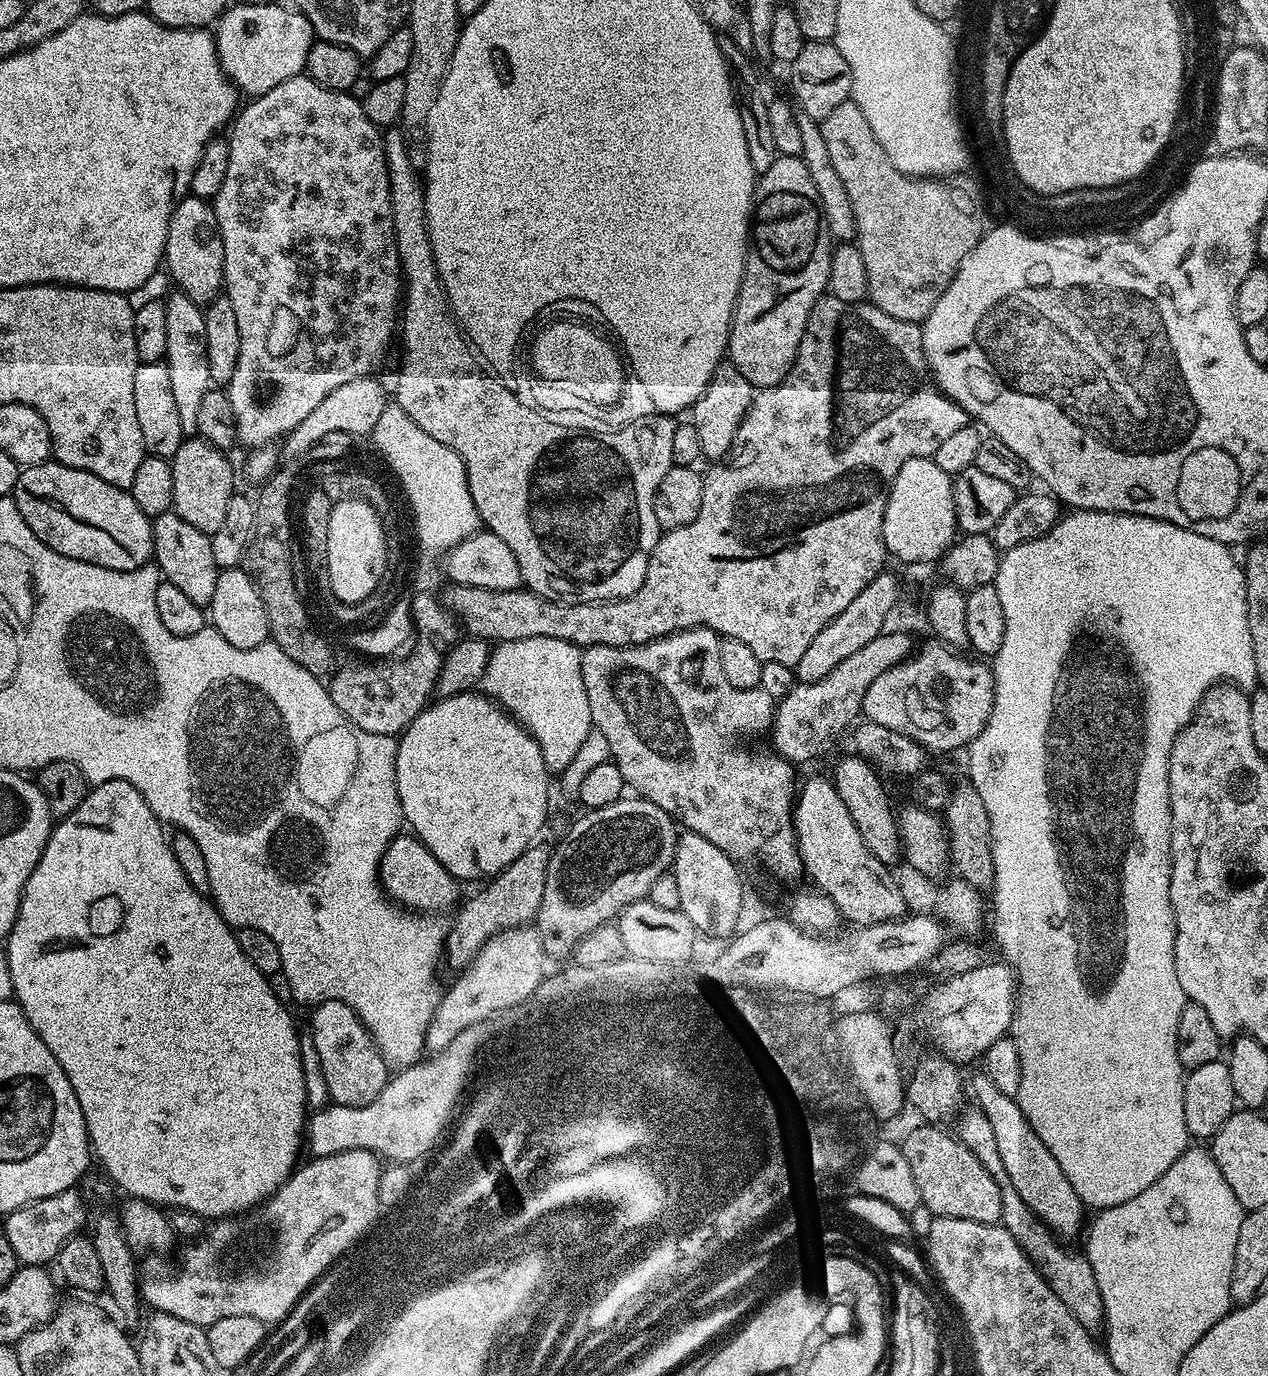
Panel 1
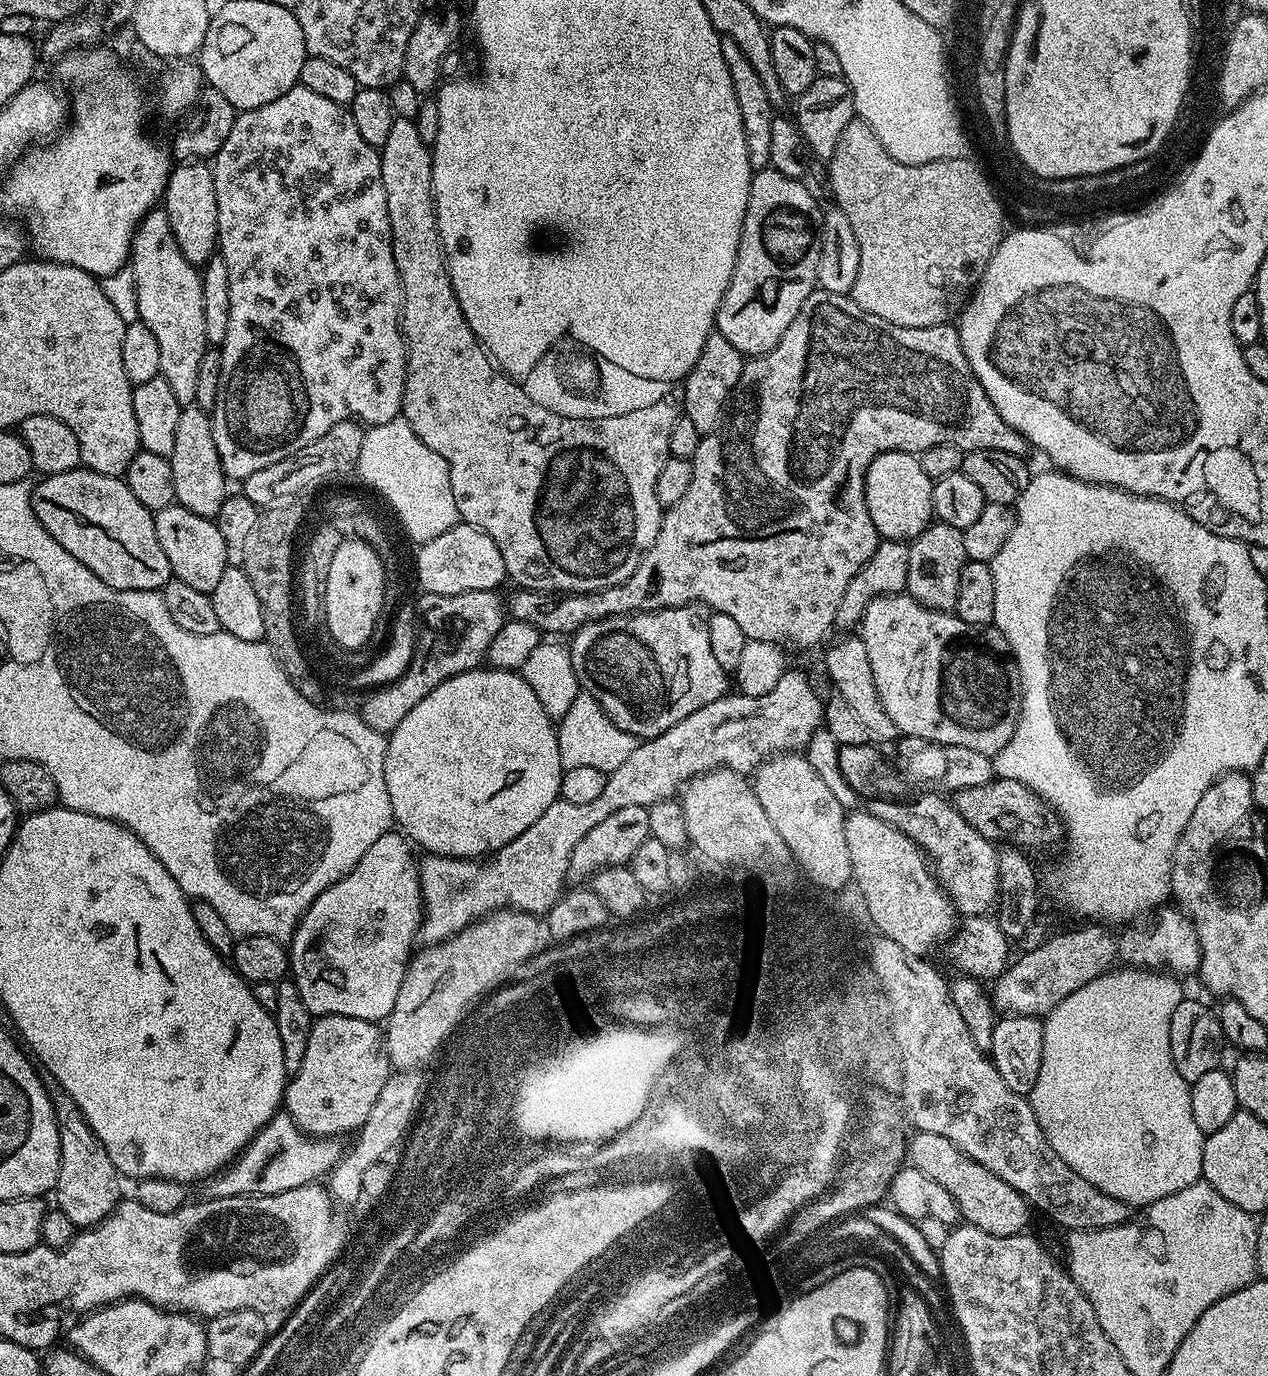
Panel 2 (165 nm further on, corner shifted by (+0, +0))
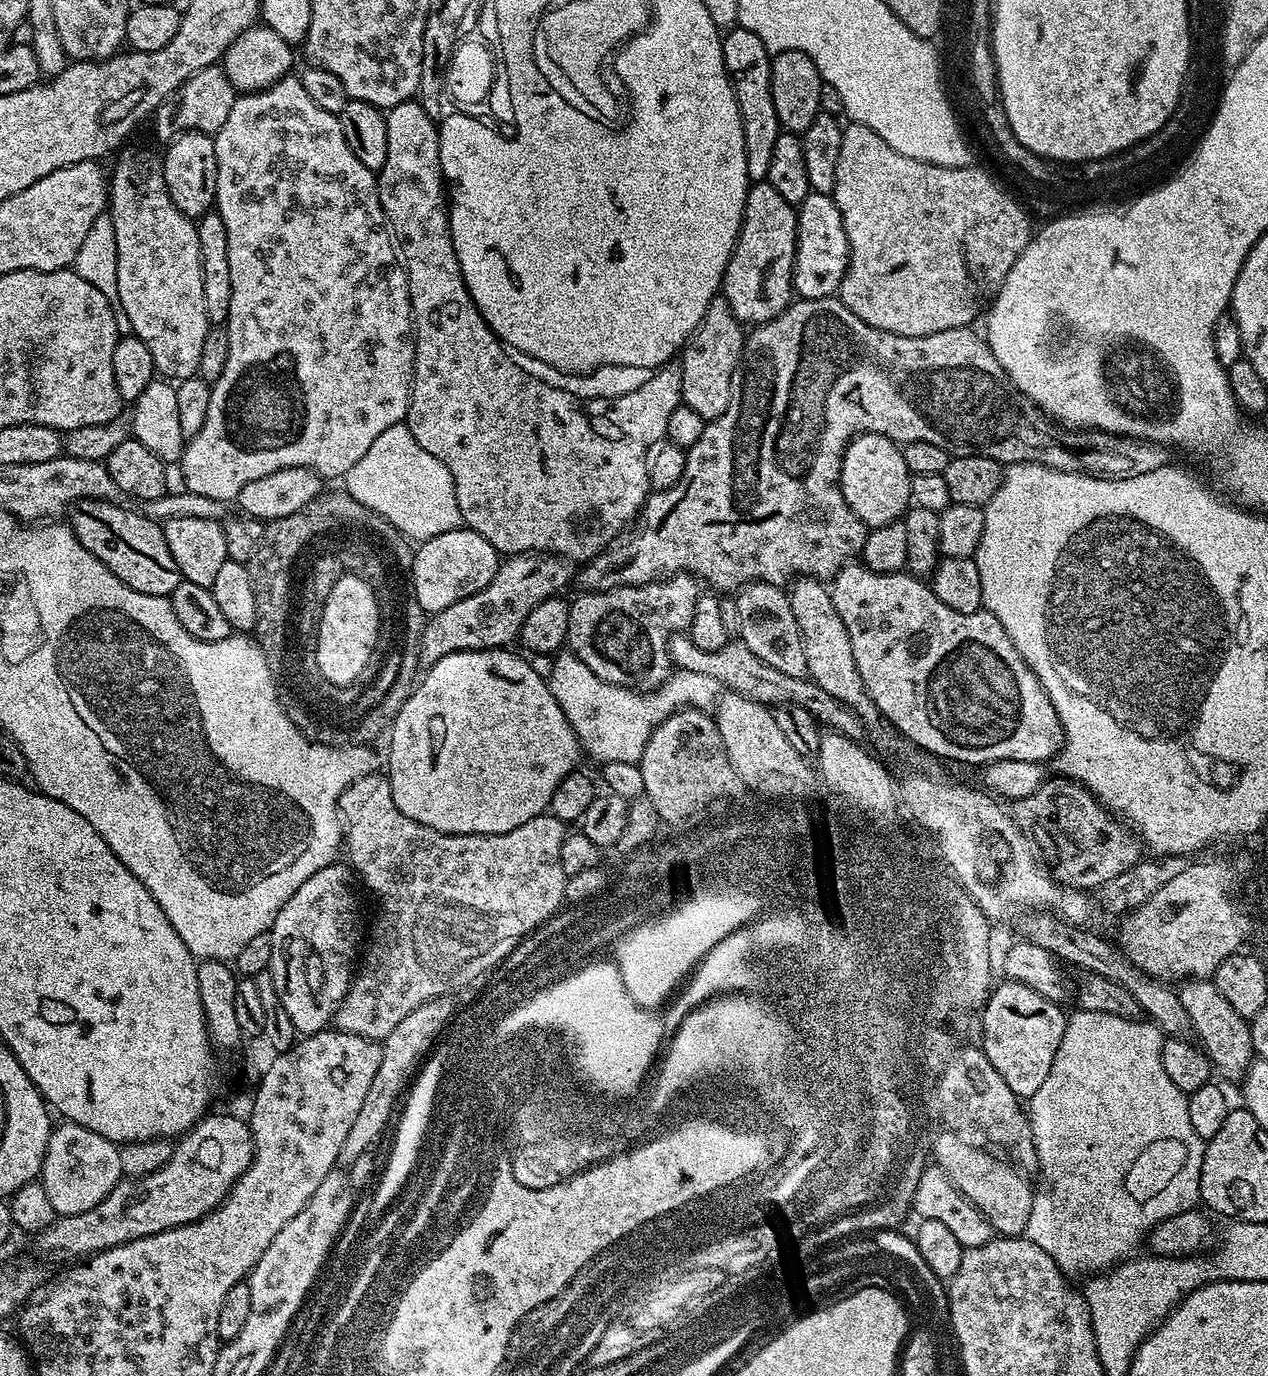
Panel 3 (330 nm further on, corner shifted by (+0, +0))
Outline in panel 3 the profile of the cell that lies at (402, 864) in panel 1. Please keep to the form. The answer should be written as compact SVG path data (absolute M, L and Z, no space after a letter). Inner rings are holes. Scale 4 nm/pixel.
M347 863L327 864L318 870L318 874L310 874L310 878L306 878L306 882L302 882L302 886L290 894L286 906L278 910L278 918L274 918L272 923L272 957L267 972L274 978L274 990L278 990L278 998L282 998L282 1006L286 1006L286 1014L290 1014L290 1022L294 1022L297 1033L325 1031L335 1021L336 1011L344 1001L348 987L352 985L354 965L362 948L360 912L356 909L352 880L354 884L354 873Z

